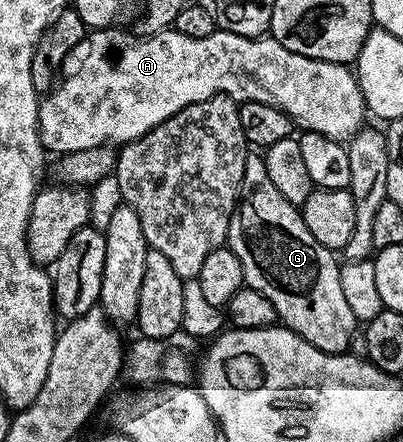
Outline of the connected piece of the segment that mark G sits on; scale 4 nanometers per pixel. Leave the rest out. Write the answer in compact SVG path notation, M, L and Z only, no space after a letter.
M246 155L241 194L229 223L227 246L239 258L239 266L243 266L245 284L270 300L284 327L324 352L350 351L359 322L351 314L339 283L341 264L330 249L315 242L307 222L303 222L300 207L279 194L267 175L264 155Z

